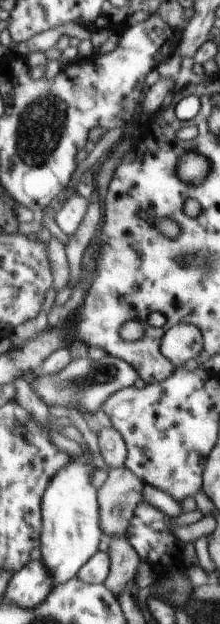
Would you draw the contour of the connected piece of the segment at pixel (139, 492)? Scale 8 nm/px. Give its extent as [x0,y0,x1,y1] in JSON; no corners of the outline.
[98,465,144,537]

